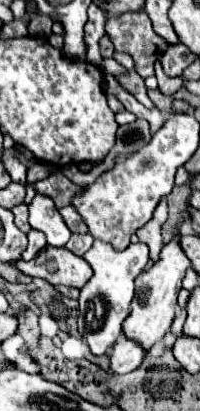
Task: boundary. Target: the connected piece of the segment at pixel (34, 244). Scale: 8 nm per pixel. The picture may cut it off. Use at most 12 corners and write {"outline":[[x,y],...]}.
{"outline":[[31,229],[23,261],[31,261],[45,247],[45,235]]}

